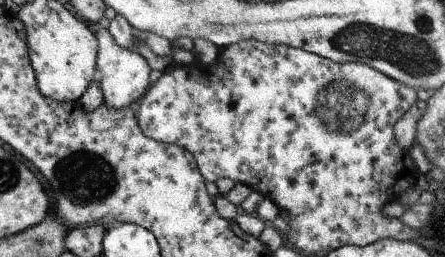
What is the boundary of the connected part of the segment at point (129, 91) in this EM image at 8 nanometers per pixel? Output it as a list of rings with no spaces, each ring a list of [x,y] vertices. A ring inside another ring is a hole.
[[[84,20],[90,29],[95,33],[98,40],[98,55],[97,55],[97,75],[96,79],[101,84],[101,92],[103,92],[103,102],[111,108],[115,108],[120,112],[129,104],[133,104],[137,98],[140,98],[147,92],[147,89],[152,84],[149,78],[151,67],[145,57],[129,48],[119,46],[111,34],[109,28],[103,28],[98,22],[87,22]]]

